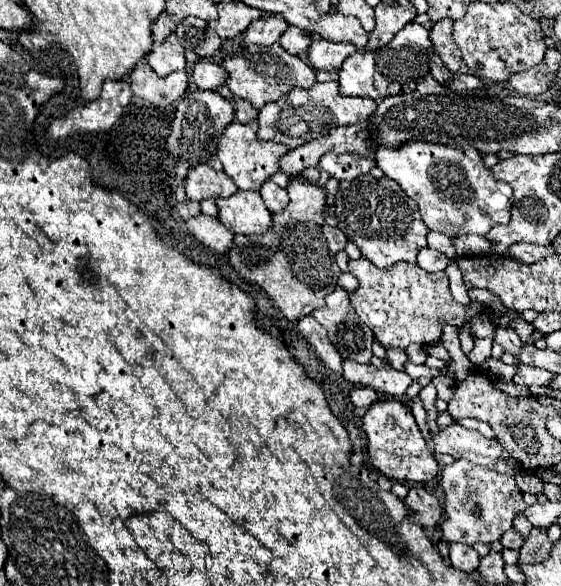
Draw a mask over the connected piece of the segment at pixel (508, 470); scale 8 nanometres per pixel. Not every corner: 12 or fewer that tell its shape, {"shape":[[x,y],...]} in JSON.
{"shape":[[458,422],[434,436],[434,452],[498,474],[524,474],[498,440]]}

